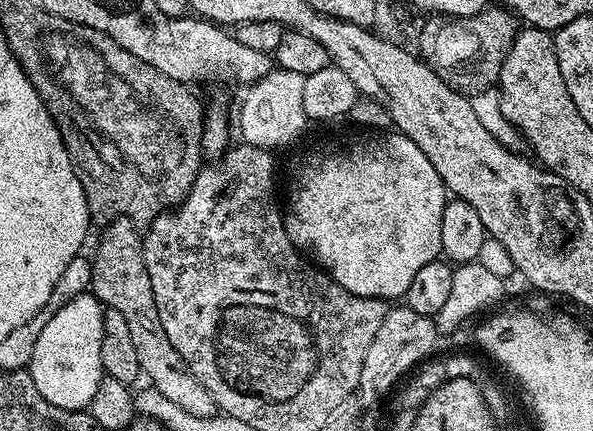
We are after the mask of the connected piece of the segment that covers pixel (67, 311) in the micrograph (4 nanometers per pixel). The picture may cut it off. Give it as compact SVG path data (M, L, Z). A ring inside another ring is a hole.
M92 293L67 301L63 309L46 318L27 370L35 381L35 389L39 389L51 405L59 405L64 411L83 411L88 408L91 397L95 397L95 389L99 389L99 381L103 378L101 342L104 320L103 305Z

